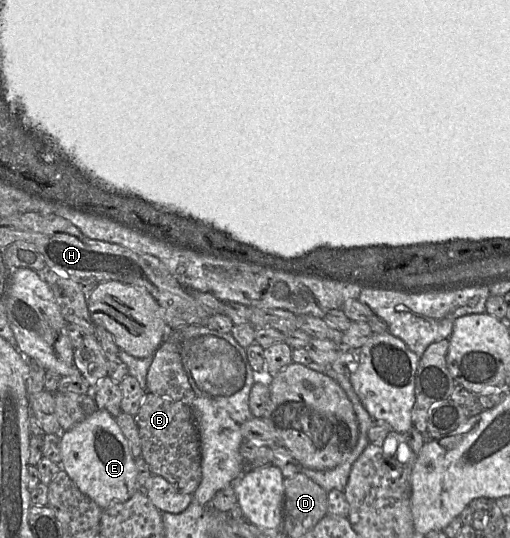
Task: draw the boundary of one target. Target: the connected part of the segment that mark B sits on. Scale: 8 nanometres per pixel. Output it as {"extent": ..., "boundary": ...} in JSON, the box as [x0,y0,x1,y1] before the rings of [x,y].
{"extent":[134,393,201,495],"boundary":[[[146,393],[134,416],[141,440],[142,457],[151,473],[165,478],[181,492],[193,495],[201,478],[201,450],[196,414],[190,404]]]}

